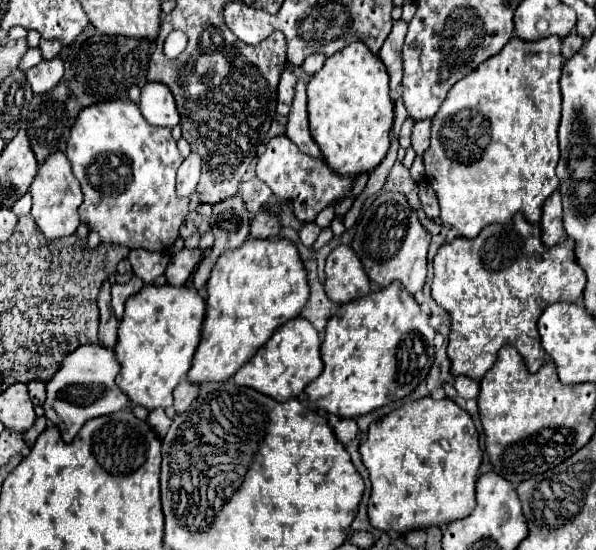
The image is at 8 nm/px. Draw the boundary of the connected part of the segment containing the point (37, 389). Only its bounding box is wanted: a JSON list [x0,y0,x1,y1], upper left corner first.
[28,380,46,406]

